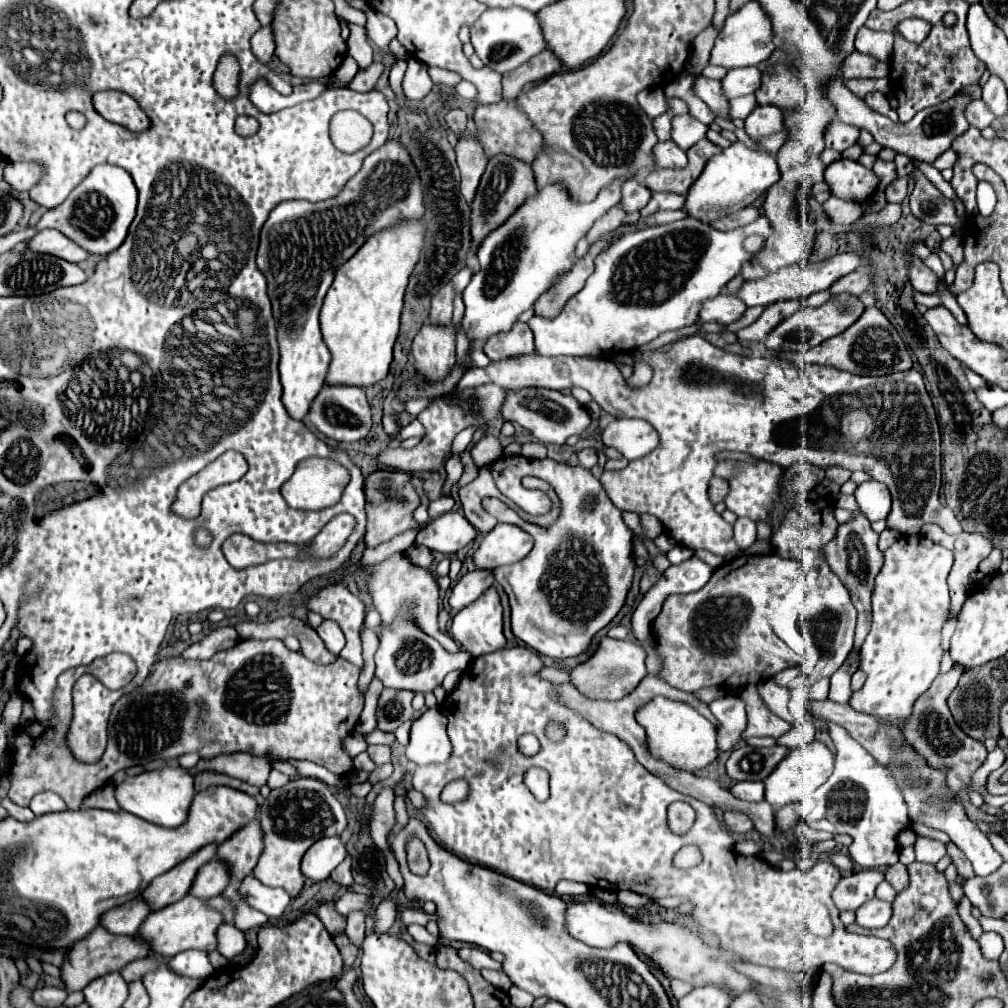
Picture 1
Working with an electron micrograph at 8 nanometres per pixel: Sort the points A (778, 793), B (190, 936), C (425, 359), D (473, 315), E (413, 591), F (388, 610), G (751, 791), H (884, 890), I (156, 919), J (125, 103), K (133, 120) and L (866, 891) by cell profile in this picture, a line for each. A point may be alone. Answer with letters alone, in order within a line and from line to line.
A
B I
C
D
E F
G
H
J K
L

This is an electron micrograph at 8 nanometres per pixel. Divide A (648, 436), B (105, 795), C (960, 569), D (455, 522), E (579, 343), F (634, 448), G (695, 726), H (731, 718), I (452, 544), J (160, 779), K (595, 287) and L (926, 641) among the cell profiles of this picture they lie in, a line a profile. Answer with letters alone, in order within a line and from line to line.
A F
B
C
D I
E K
G
H
J
L

